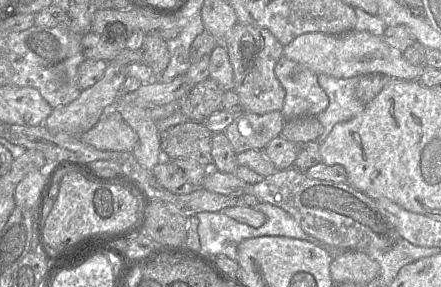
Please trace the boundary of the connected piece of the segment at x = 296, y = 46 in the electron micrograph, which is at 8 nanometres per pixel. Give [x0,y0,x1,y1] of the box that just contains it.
[283,31,424,81]

